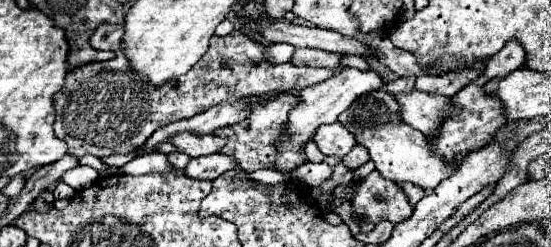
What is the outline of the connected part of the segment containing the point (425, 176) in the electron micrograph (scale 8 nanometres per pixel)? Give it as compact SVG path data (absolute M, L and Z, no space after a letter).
M384 88L358 96L358 100L340 114L338 122L342 122L354 134L356 142L370 152L376 170L392 182L412 182L424 190L432 190L440 184L440 180L454 174L462 162L462 158L456 158L456 164L444 164L442 156L434 154L434 148L424 138L424 134L412 126L406 126L398 118L398 102L388 92L384 92Z

